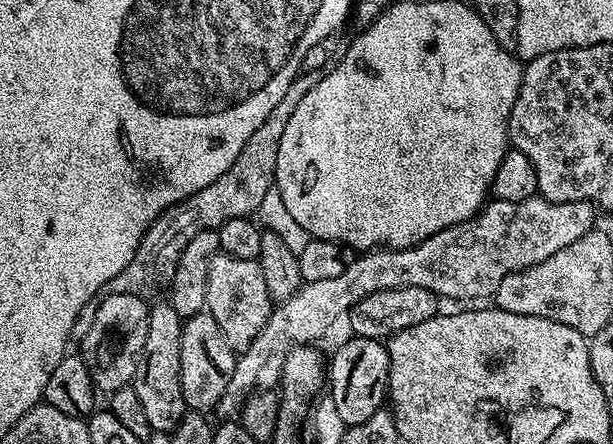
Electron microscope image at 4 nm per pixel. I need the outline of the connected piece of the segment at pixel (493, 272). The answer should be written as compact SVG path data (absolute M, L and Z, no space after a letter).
M535 197L528 201L500 201L499 199L491 198L489 202L483 206L482 210L478 214L474 215L468 221L464 221L460 225L452 225L448 229L444 229L440 233L436 233L432 237L428 237L424 241L420 241L416 245L411 247L384 247L381 249L371 249L365 253L359 254L348 265L348 269L344 269L344 273L339 273L336 277L325 279L325 281L312 281L311 283L303 283L298 288L298 292L292 297L281 300L271 310L268 321L264 325L264 329L260 329L258 336L252 341L252 345L248 345L248 349L241 352L234 360L234 372L232 377L228 381L228 389L224 393L224 397L220 397L216 411L217 414L222 414L222 417L230 417L235 414L241 408L242 403L246 400L246 396L257 392L259 389L274 389L279 386L282 370L286 364L286 358L288 353L296 347L304 347L307 345L317 344L318 338L337 321L338 318L345 316L350 310L352 310L356 304L360 301L364 301L364 297L369 297L371 293L380 293L384 289L400 289L401 287L420 287L422 289L428 289L433 295L446 299L482 299L478 301L486 301L494 296L496 289L500 285L500 281L504 277L508 277L508 273L516 273L517 271L523 271L528 269L532 265L536 265L540 261L544 261L548 257L552 257L552 253L557 253L559 249L564 249L564 245L572 245L572 241L580 241L580 237L584 237L584 233L595 230L596 223L594 223L594 211L596 212L595 204L585 203L584 201L572 201L571 203L550 203L547 199L541 197Z

